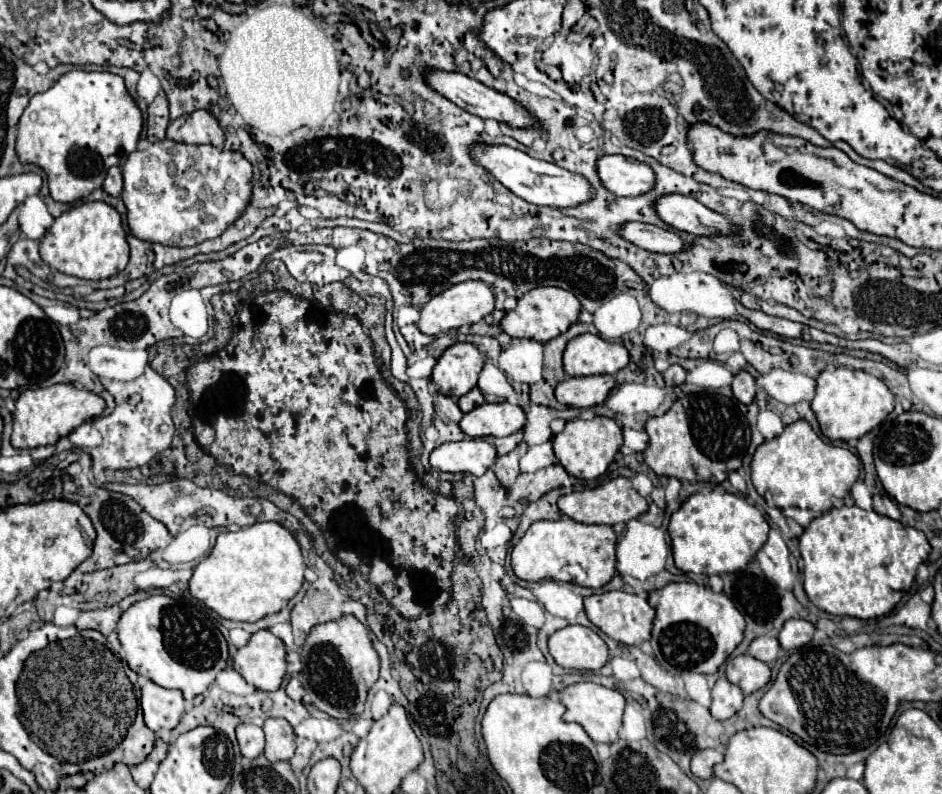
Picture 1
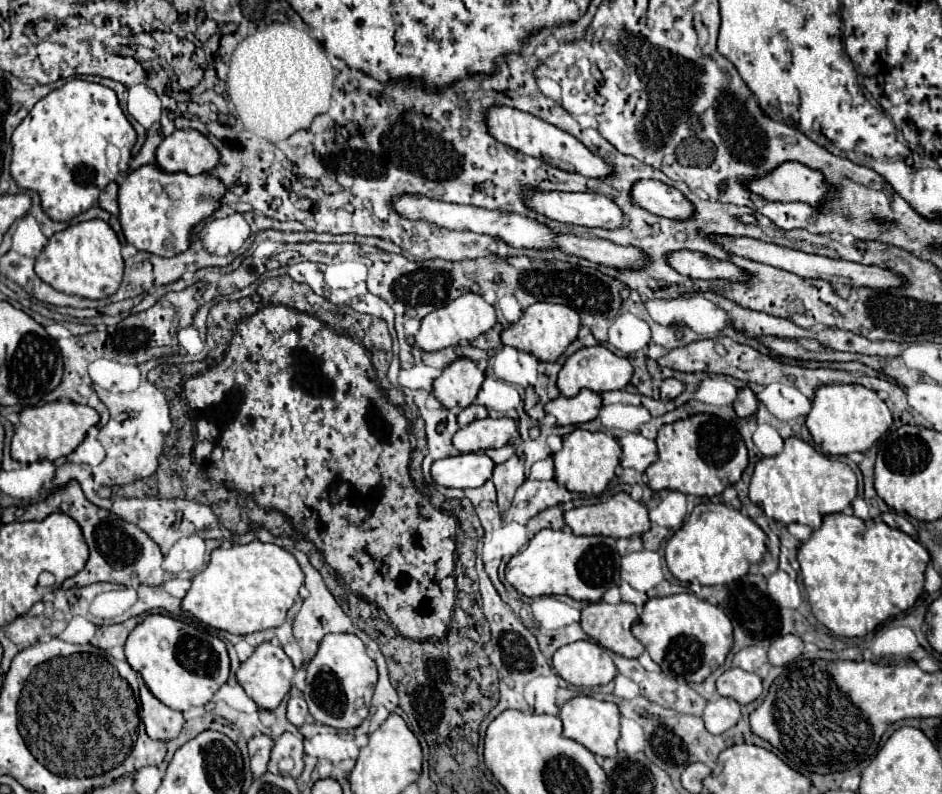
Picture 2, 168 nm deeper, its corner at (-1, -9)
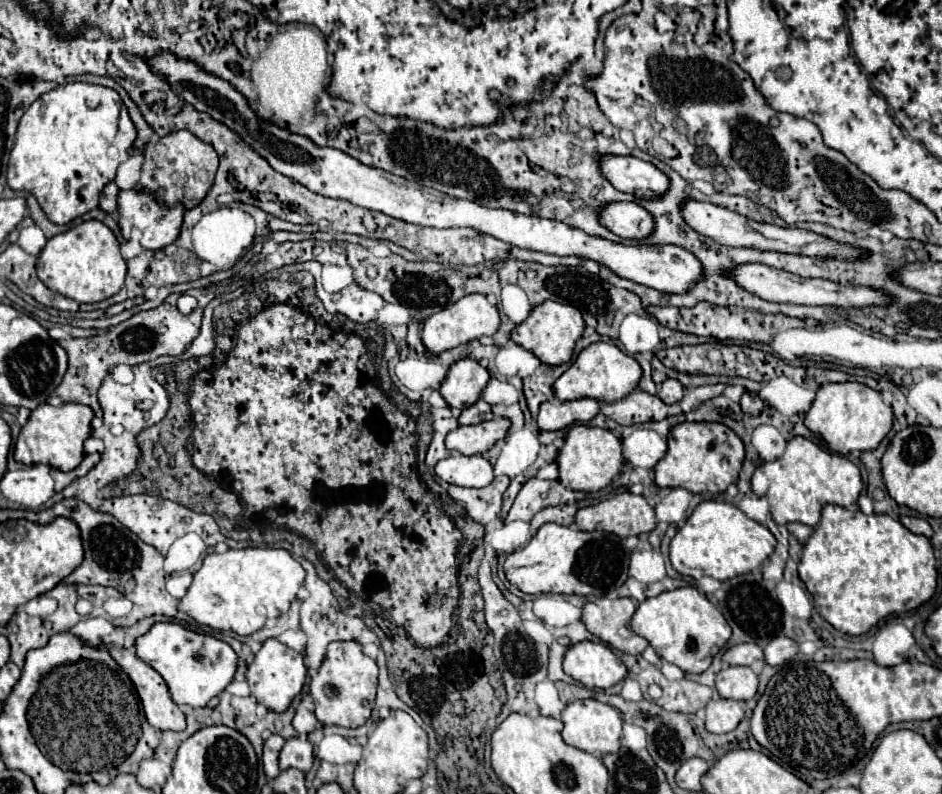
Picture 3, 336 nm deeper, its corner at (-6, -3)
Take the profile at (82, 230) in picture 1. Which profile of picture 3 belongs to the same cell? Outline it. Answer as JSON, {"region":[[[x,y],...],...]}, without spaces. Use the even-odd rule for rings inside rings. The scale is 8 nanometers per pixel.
{"region":[[[84,221],[56,237],[42,249],[38,263],[38,279],[50,289],[78,303],[98,303],[116,295],[124,287],[126,261],[120,255],[120,243],[114,233],[100,221]]]}

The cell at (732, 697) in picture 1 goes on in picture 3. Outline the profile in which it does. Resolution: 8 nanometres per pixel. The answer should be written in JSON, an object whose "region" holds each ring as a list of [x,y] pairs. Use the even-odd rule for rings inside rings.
{"region":[[[712,699],[706,705],[706,731],[730,733],[744,719],[744,705],[732,699]]]}

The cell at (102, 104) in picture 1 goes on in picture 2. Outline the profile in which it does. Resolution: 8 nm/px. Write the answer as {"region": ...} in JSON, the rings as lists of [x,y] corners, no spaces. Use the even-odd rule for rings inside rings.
{"region":[[[69,79],[37,101],[13,131],[11,175],[21,189],[39,193],[41,207],[51,219],[69,221],[93,207],[109,181],[129,171],[135,141],[137,133],[119,107],[113,89],[83,79]]]}

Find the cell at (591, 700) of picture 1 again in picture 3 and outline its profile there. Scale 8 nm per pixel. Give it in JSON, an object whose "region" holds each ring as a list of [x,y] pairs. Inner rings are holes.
{"region":[[[582,699],[582,701],[568,703],[566,709],[562,711],[562,723],[564,723],[562,739],[564,739],[564,743],[568,743],[572,747],[578,747],[578,749],[592,753],[592,755],[618,753],[618,749],[620,749],[622,717],[610,705],[604,705],[596,699]],[[596,751],[600,751],[600,753],[596,753]]]}

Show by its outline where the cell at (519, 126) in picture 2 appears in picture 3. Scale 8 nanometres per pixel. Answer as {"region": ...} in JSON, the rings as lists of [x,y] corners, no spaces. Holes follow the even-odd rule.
{"region":[[[606,155],[602,157],[600,167],[604,177],[618,191],[630,193],[638,199],[662,197],[670,187],[670,179],[658,167],[636,157]]]}

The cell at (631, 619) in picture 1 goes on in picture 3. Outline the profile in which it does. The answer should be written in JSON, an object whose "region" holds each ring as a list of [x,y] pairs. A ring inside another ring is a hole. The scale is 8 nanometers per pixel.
{"region":[[[600,597],[584,605],[582,623],[592,635],[608,643],[610,647],[628,655],[640,655],[648,647],[648,641],[632,633],[630,629],[630,619],[634,611],[636,605],[626,597],[618,599]]]}

